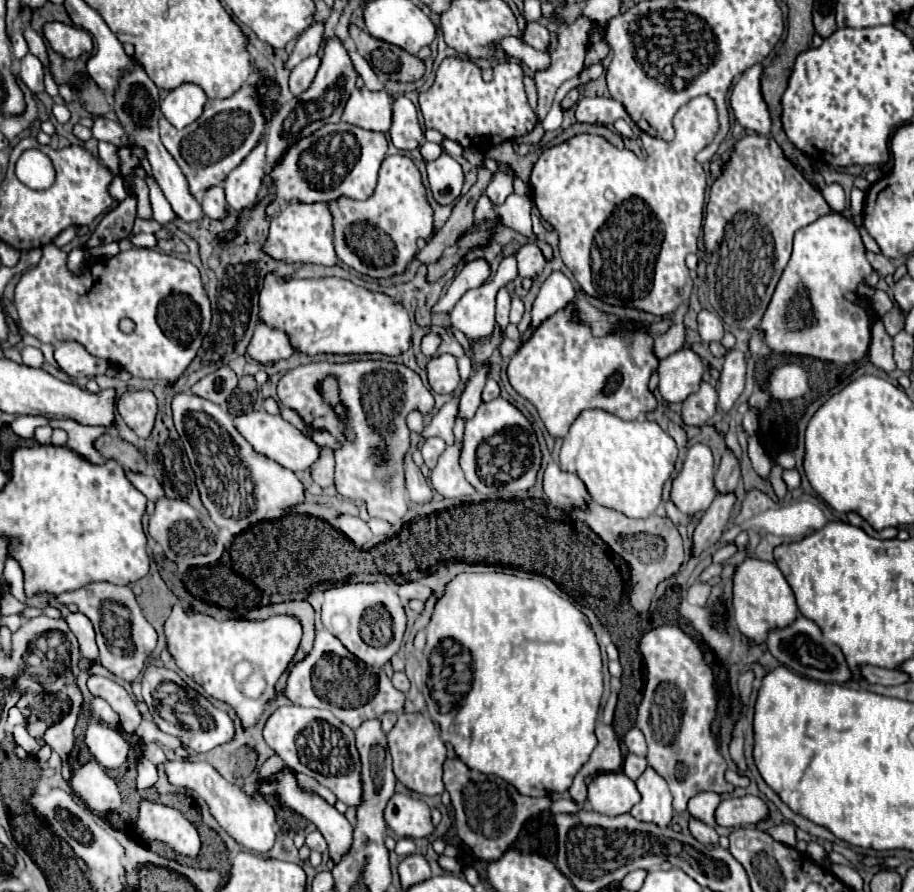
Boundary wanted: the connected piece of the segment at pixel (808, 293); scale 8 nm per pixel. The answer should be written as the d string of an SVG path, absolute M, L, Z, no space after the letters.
M828 213L818 217L814 223L802 227L794 235L792 257L776 285L770 307L760 323L760 329L766 331L766 345L780 353L808 355L836 365L846 365L858 361L866 355L870 345L870 321L862 307L844 299L844 293L858 289L872 273L872 267L866 259L866 249L862 245L858 229L840 213Z

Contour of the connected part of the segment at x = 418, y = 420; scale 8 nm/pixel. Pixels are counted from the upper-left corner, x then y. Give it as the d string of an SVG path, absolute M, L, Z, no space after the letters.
M419 411L411 412L406 418L406 423L411 432L421 433L424 429L423 416Z

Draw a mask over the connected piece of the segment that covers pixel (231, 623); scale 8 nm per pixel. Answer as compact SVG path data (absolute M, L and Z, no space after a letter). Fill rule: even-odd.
M180 603L174 605L164 629L170 639L168 649L176 659L176 665L198 685L202 685L210 697L228 703L236 711L244 729L250 729L258 721L260 713L266 709L268 699L274 695L276 679L286 671L302 639L302 627L296 617L276 615L266 621L246 621L246 619L216 621L214 617L204 613L188 615L184 613ZM244 659L254 665L260 663L260 671L262 675L266 675L266 699L244 697L244 693L236 687L232 671L236 661Z

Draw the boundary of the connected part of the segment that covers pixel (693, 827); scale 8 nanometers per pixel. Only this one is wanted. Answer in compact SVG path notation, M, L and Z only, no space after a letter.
M690 819L690 833L704 845L718 845L718 833L714 831L714 827L698 819Z

